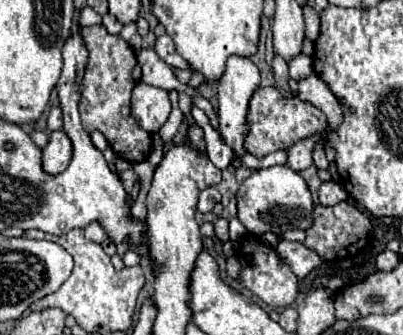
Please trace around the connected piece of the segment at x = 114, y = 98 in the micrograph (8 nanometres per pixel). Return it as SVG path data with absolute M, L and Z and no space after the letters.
M102 25L84 27L82 37L90 53L90 61L82 79L82 101L80 101L82 127L88 133L100 131L120 159L132 165L140 163L148 159L152 151L152 135L144 131L130 113L130 95L132 89L136 87L136 79L132 75L134 67L138 65L136 55L120 35L110 35Z

